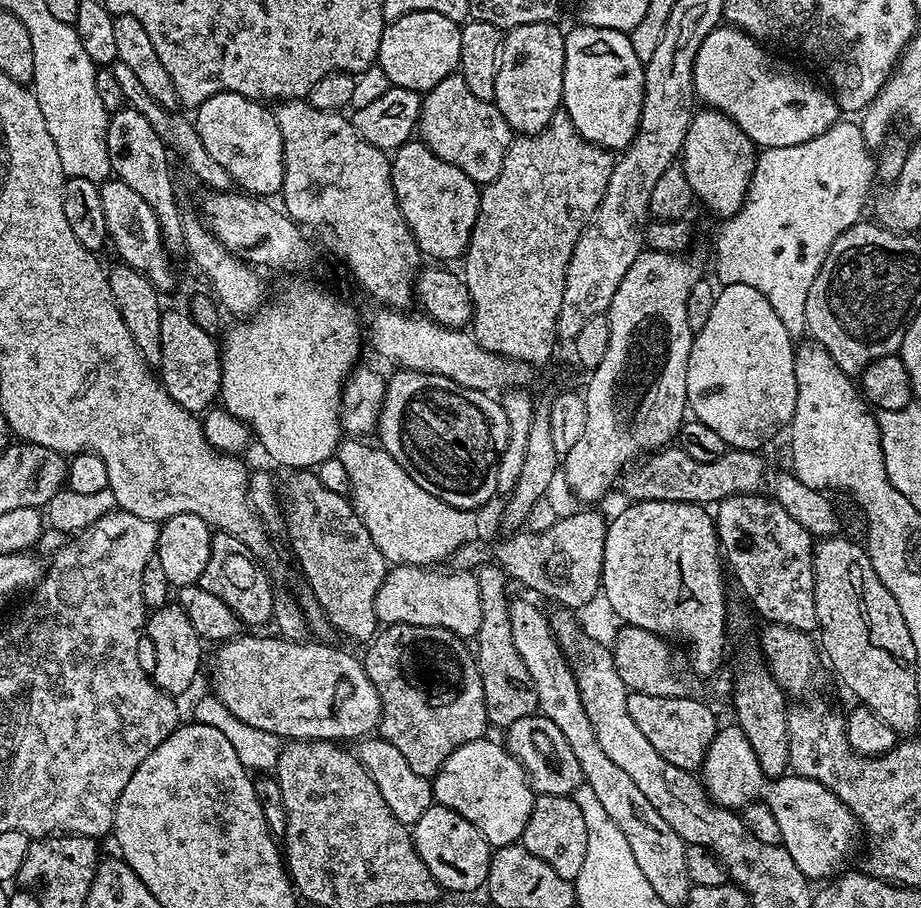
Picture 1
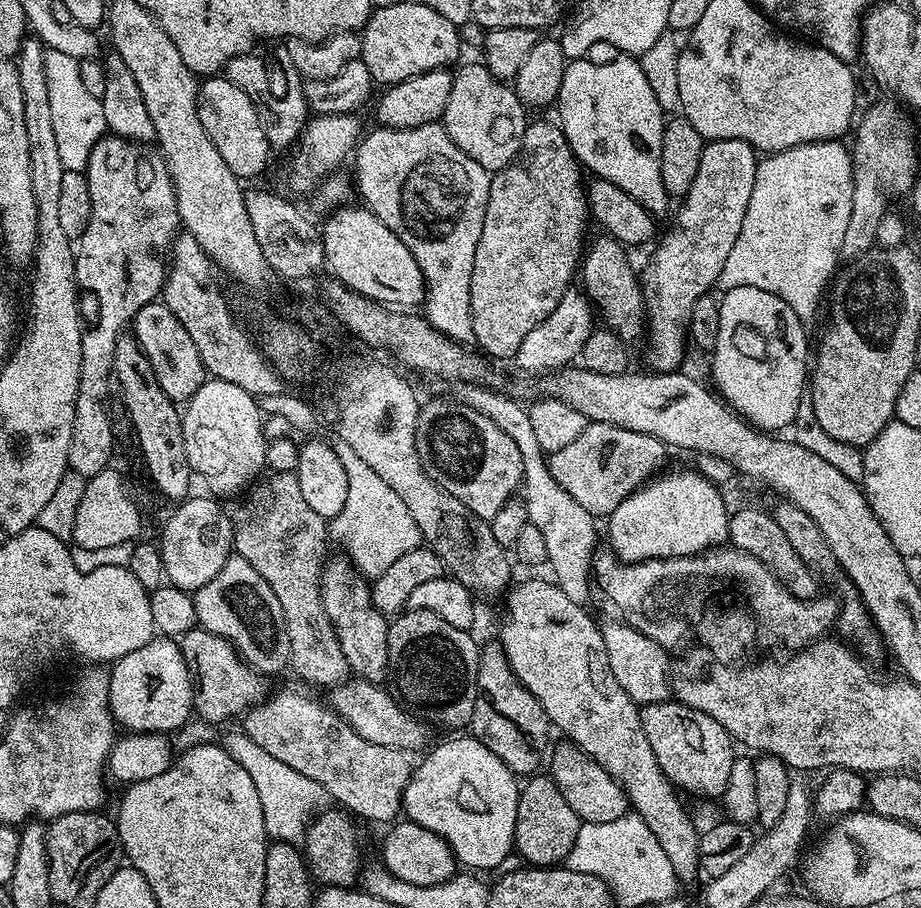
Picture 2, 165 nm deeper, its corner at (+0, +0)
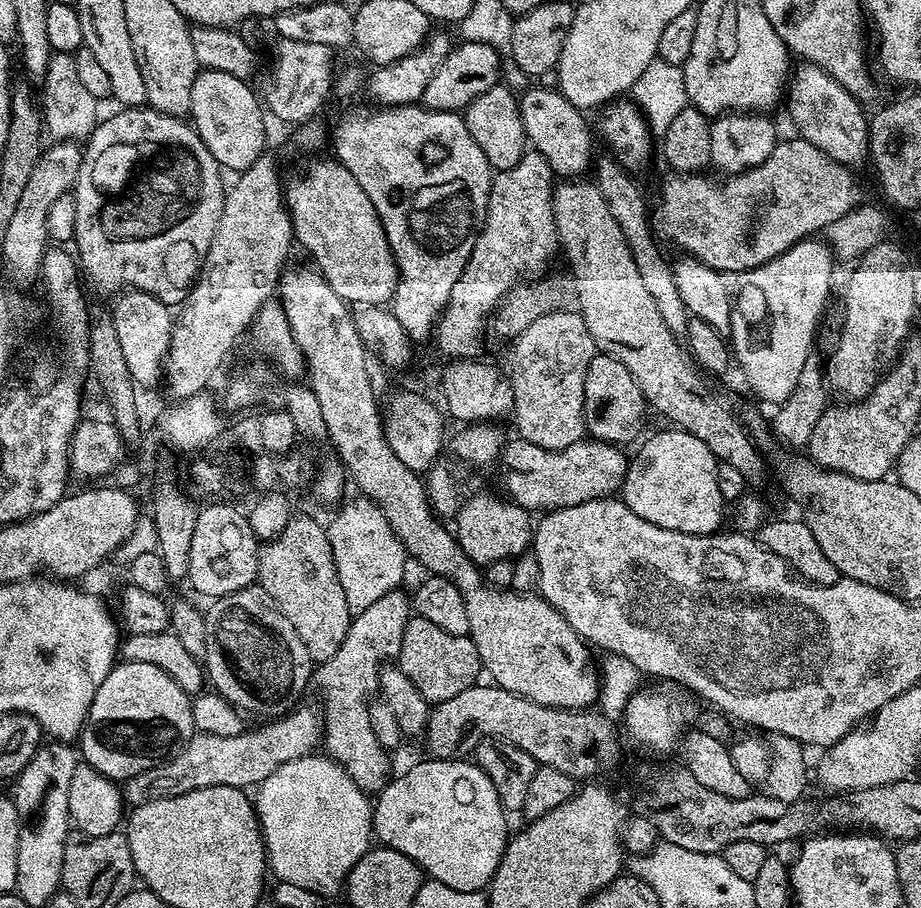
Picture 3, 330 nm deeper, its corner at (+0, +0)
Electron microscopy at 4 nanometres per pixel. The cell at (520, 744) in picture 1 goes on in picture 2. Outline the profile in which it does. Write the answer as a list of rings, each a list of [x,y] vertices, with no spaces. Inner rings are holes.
[[[563,743],[557,748],[555,745],[551,749],[550,764],[552,760],[552,769],[550,769],[550,775],[552,781],[558,786],[558,790],[562,790],[562,798],[566,798],[566,802],[570,802],[574,814],[578,814],[581,821],[586,824],[590,822],[614,822],[614,818],[629,815],[628,795],[617,784],[616,779],[602,765],[594,763],[575,744]]]

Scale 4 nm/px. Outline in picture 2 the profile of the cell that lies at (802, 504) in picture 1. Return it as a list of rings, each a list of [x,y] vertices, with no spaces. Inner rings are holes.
[[[585,423],[582,434],[574,442],[562,446],[562,450],[547,457],[554,482],[583,506],[590,515],[607,518],[618,506],[661,471],[664,459],[670,455],[668,445],[650,434],[638,434],[638,430],[622,430],[613,424]]]

